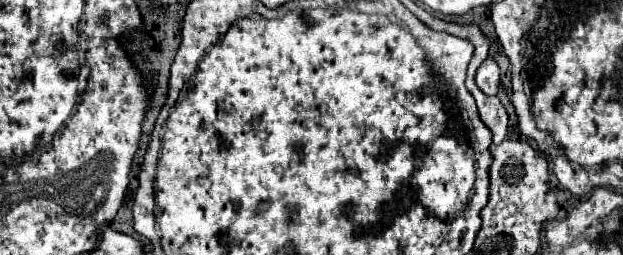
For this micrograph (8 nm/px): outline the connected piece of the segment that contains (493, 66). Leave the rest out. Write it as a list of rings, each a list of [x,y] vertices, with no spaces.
[[[492,58],[484,60],[482,66],[476,72],[476,84],[478,84],[478,88],[484,94],[494,96],[498,92],[498,82],[500,82],[500,68],[498,68],[498,64]]]

